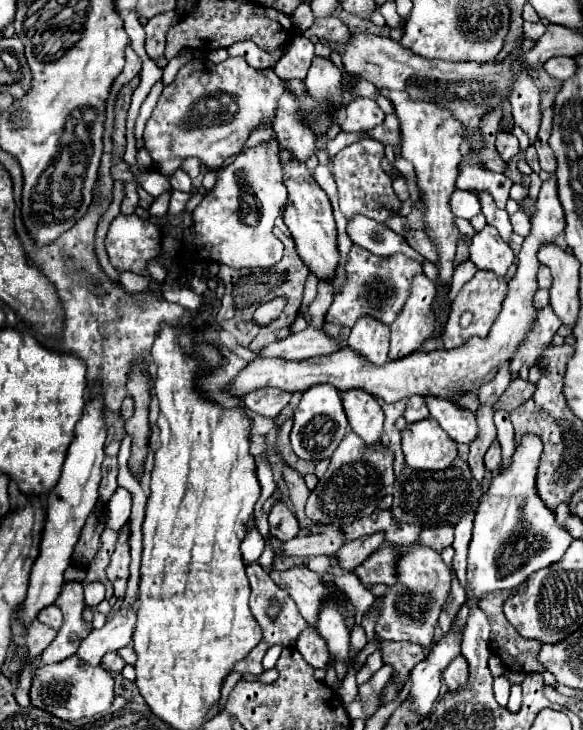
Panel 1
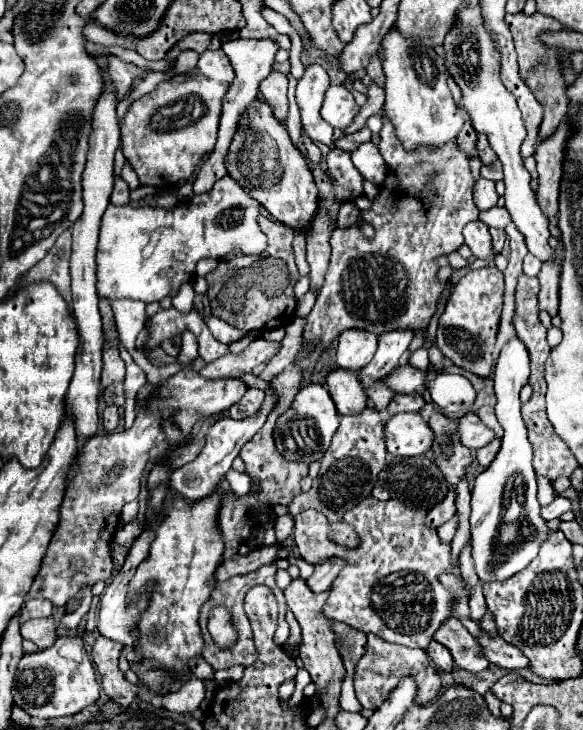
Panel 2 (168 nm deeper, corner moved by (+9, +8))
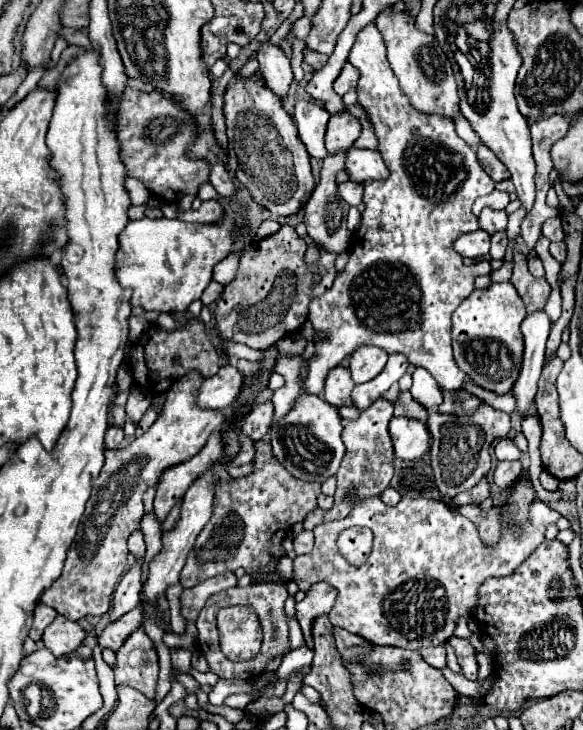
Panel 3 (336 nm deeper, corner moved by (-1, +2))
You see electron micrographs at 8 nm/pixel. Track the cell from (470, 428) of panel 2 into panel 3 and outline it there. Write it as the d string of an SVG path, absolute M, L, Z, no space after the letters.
M510 438L498 440L494 446L494 454L498 460L520 460L520 456L522 456L518 446Z

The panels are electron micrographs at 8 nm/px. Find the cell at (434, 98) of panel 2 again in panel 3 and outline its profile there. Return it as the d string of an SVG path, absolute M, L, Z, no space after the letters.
M392 6L384 8L376 20L376 28L384 38L388 50L388 62L400 80L402 92L410 98L412 106L426 114L446 114L454 116L458 112L458 90L452 64L442 52L440 44L432 34L426 34L416 28L416 20L406 12L394 12Z

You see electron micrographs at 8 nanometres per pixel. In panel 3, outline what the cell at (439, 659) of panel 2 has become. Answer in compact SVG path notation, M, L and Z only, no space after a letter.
M436 646L436 648L424 648L422 652L422 658L434 666L434 668L444 668L446 666L446 650L444 646Z

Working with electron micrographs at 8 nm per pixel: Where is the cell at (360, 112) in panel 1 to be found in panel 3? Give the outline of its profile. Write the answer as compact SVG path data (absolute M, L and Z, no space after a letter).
M342 112L340 116L332 116L326 128L328 154L334 156L338 152L352 148L358 136L360 136L360 122L356 118L352 118L348 112Z

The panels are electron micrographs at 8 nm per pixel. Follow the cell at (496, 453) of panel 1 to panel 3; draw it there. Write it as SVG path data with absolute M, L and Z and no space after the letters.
M498 462L494 470L494 482L502 490L508 490L516 484L516 478L522 476L522 464L520 462Z

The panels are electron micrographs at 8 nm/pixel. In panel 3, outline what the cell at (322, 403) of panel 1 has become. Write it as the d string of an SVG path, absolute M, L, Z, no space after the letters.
M302 394L300 400L296 400L296 406L292 406L292 410L280 420L280 426L270 430L272 454L294 478L302 482L324 482L336 474L346 452L340 434L342 424L338 408L320 396Z

